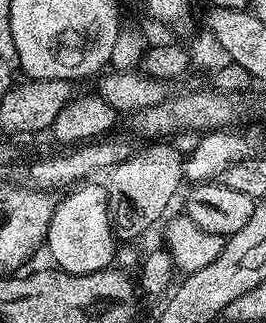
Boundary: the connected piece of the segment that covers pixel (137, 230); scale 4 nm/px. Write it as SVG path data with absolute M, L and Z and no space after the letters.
M151 141L148 147L143 147L128 155L125 161L121 161L117 166L112 167L105 175L105 186L107 189L107 212L111 229L115 233L116 240L119 241L139 241L142 235L162 217L167 211L167 206L171 203L171 198L179 191L179 186L185 182L183 174L184 156L179 155L175 147L170 147L167 141Z

